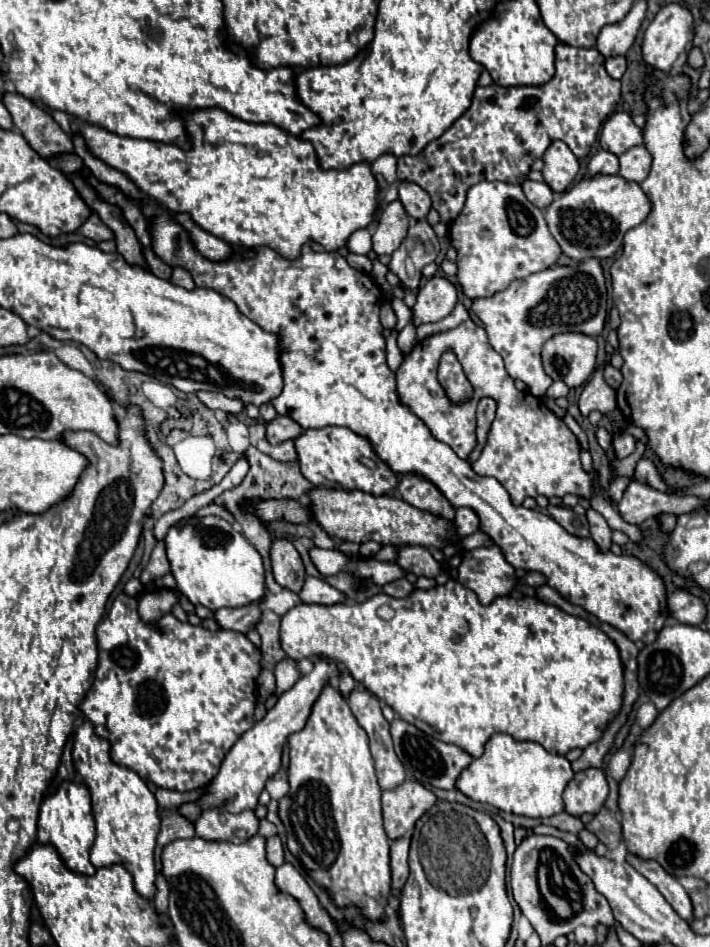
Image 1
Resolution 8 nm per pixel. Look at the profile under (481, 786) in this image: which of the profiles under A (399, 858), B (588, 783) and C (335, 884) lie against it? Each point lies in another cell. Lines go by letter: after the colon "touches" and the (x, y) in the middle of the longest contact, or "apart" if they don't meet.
A: apart
B: touches (563, 791)
C: apart

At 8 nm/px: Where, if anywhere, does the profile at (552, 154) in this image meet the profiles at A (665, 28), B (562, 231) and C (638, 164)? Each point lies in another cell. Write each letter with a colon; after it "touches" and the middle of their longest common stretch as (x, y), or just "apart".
A: apart
B: touches (565, 190)
C: apart

